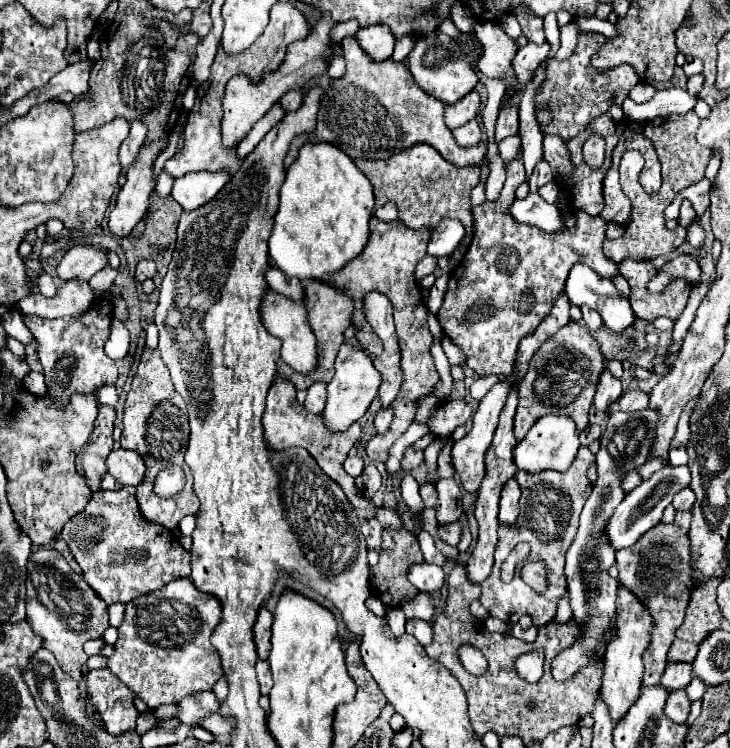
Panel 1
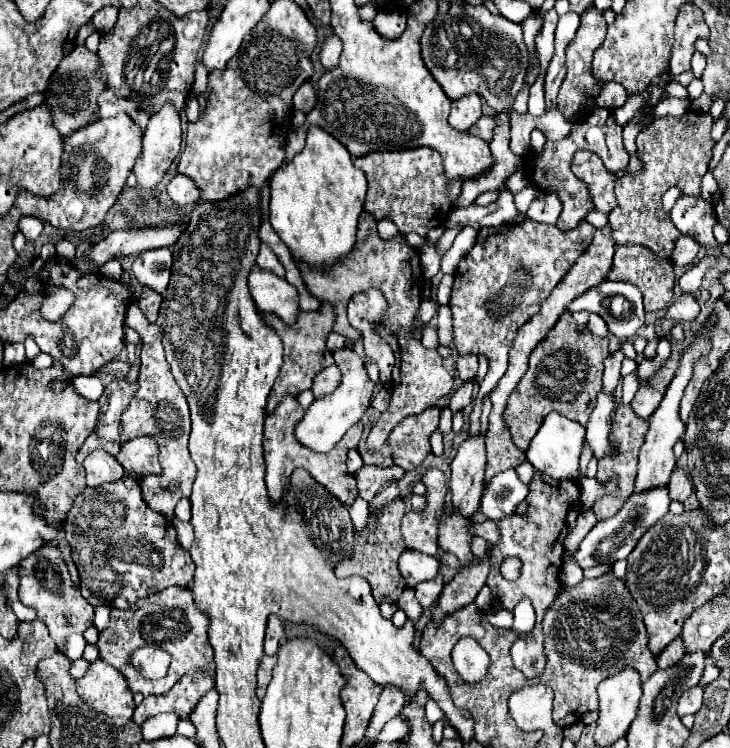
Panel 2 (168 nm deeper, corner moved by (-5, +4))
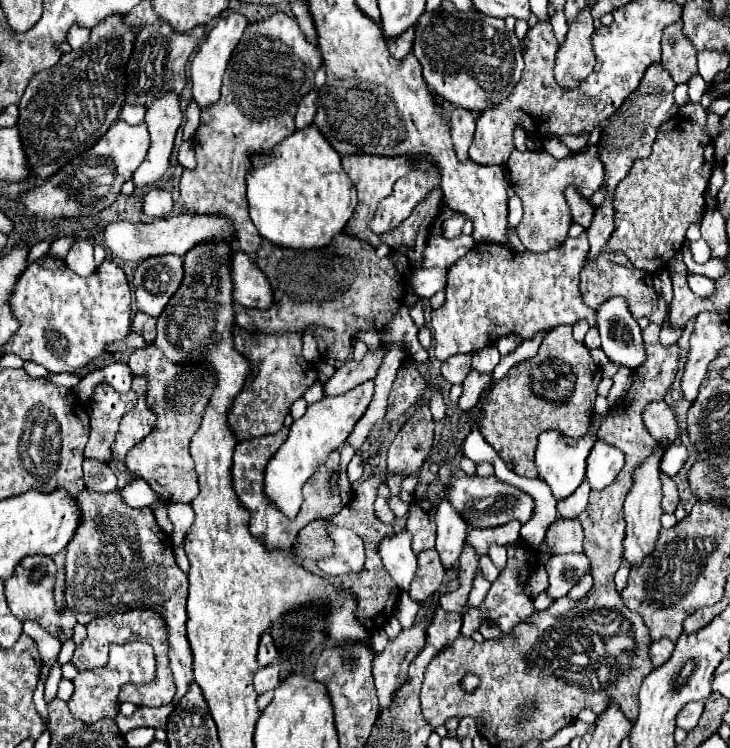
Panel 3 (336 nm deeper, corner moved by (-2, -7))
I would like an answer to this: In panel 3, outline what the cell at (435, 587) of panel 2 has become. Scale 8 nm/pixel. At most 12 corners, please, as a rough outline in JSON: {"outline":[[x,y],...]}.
{"outline":[[435,549],[421,551],[409,595],[421,603],[443,585]]}

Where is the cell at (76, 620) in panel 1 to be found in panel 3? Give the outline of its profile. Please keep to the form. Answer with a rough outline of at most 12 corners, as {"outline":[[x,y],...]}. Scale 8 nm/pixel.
{"outline":[[49,555],[21,559],[5,581],[11,613],[71,639],[75,615],[53,601]]}

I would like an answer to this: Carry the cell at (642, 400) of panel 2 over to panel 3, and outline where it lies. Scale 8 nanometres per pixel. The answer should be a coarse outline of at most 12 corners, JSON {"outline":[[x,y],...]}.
{"outline":[[665,401],[649,403],[643,413],[657,441],[679,437],[677,417]]}

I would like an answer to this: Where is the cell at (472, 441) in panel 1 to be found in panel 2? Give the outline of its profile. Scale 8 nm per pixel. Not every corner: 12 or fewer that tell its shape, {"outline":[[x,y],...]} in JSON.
{"outline":[[484,432],[460,444],[448,482],[466,518],[484,494]]}

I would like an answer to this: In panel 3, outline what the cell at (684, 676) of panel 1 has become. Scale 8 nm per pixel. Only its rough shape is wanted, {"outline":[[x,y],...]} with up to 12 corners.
{"outline":[[671,639],[653,641],[649,659],[655,667],[673,653]]}

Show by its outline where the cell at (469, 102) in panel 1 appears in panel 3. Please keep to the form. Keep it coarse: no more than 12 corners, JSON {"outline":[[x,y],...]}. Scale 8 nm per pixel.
{"outline":[[455,107],[449,117],[457,159],[469,159],[475,117]]}

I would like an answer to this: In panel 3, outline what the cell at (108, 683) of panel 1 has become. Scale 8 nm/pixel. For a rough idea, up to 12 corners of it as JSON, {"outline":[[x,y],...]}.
{"outline":[[147,643],[113,645],[103,669],[73,679],[69,709],[95,723],[117,715],[125,683],[155,678]]}

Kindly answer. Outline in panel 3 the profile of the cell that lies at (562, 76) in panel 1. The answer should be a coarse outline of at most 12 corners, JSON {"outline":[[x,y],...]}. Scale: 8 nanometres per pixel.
{"outline":[[585,7],[555,57],[555,79],[577,87],[595,65]]}

